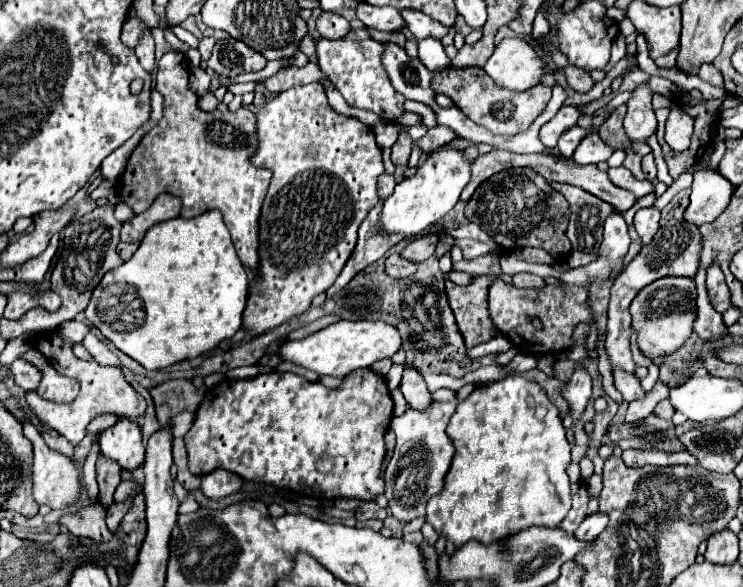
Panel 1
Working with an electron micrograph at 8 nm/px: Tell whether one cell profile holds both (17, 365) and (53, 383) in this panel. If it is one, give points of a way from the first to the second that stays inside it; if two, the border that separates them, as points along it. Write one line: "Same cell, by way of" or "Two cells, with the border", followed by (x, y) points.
Two cells, with the border (20, 358), (29, 362), (29, 364), (32, 364), (41, 372), (41, 380), (36, 391)

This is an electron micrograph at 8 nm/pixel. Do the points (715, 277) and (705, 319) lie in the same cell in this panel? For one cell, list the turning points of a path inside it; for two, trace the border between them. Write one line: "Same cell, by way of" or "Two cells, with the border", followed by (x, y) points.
Two cells, with the border (707, 269), (707, 278), (705, 281), (705, 285), (707, 288), (708, 298), (710, 299), (710, 302), (712, 303), (714, 310), (723, 313)

